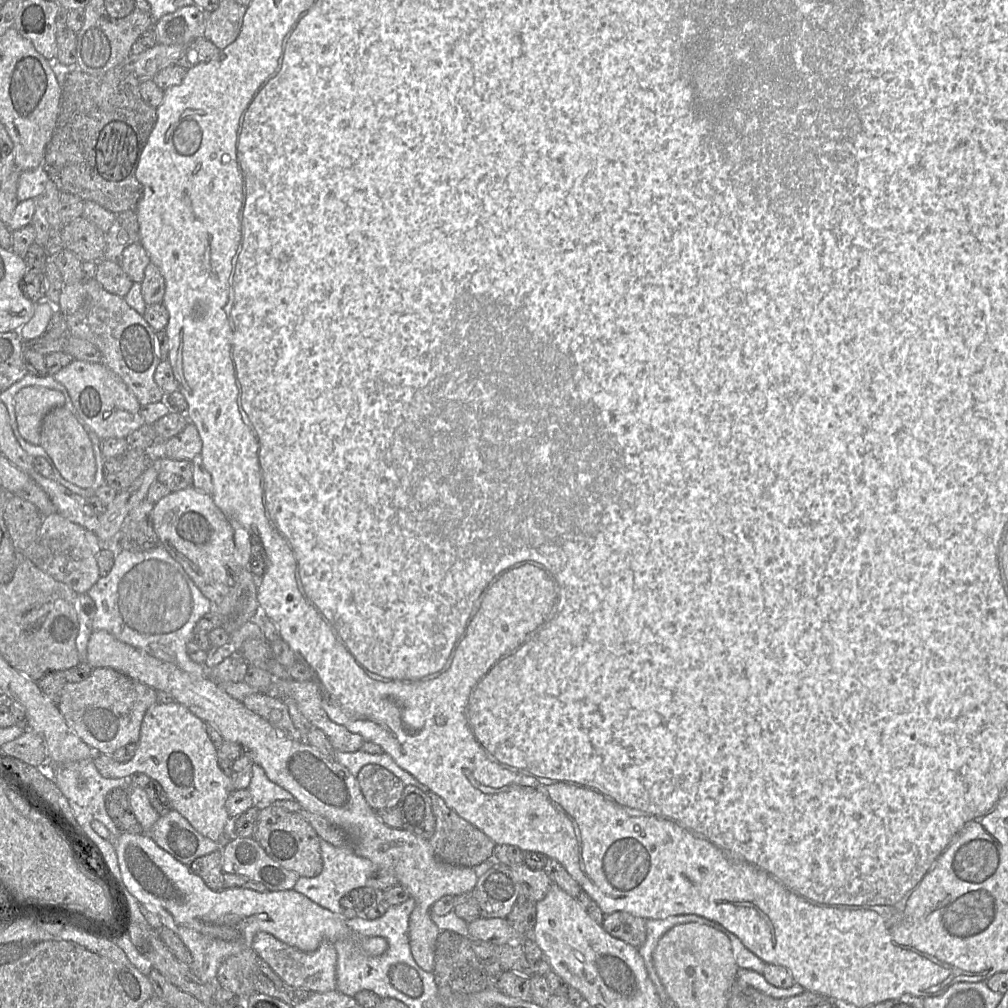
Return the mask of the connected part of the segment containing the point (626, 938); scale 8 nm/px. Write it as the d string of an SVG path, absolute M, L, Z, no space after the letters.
M616 911L604 916L602 927L612 937L638 949L646 941L645 921L627 912Z

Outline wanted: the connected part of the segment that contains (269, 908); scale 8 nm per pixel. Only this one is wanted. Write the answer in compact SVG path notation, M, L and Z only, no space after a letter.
M122 832L115 838L119 868L123 882L129 892L149 909L154 909L161 918L163 926L174 931L191 952L193 962L191 968L202 982L215 983L221 963L229 956L252 948L254 936L266 932L278 940L304 952L316 950L323 941L335 943L340 939L352 938L360 949L371 956L383 954L387 948L387 940L383 937L356 937L342 915L337 915L311 901L295 890L267 891L264 893L252 889L233 887L222 891L213 891L204 880L193 873L188 865L178 861L163 850L147 833Z

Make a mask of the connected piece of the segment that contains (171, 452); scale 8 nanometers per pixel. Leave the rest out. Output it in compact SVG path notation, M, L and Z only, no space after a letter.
M188 423L183 431L163 442L162 455L171 459L192 461L201 452L202 439L193 423Z

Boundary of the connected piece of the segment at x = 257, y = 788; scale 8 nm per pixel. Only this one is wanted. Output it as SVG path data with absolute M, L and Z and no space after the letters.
M255 763L252 767L252 779L247 789L253 797L255 806L268 806L279 800L295 800L290 792L272 782L264 769Z

